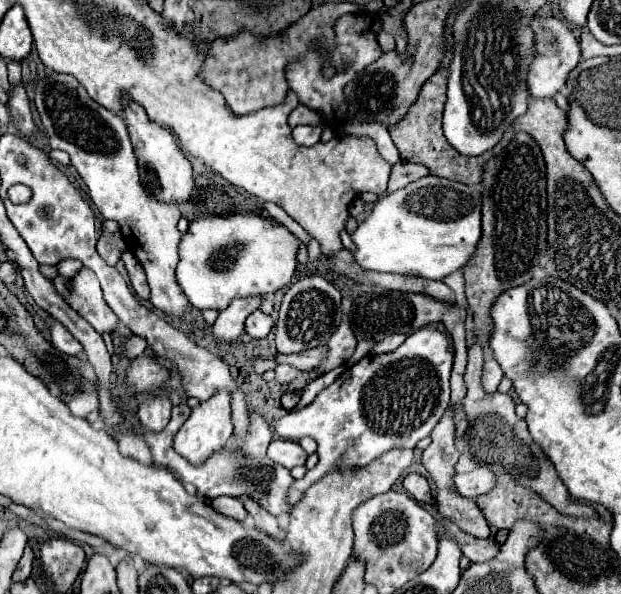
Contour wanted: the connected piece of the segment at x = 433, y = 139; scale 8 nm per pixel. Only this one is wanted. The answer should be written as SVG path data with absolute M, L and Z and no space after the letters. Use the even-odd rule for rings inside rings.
M447 68L437 70L421 88L417 102L411 106L409 114L395 126L391 128L391 138L399 150L399 156L403 162L419 162L425 164L427 168L433 170L433 174L443 176L447 180L463 182L467 186L475 186L481 182L481 164L477 158L467 158L459 154L457 150L447 144L447 138L443 136L441 130L441 114L443 114L443 104L445 104L445 90L447 90Z

